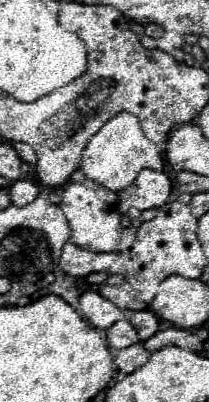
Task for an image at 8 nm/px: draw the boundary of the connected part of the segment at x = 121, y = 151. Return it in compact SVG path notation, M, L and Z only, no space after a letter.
M118 112L90 138L90 142L82 154L82 170L88 178L98 182L100 186L104 186L108 190L122 190L134 182L136 174L142 168L152 168L152 170L158 171L164 169L164 160L159 152L156 144L150 142L142 134L140 124L134 114Z

